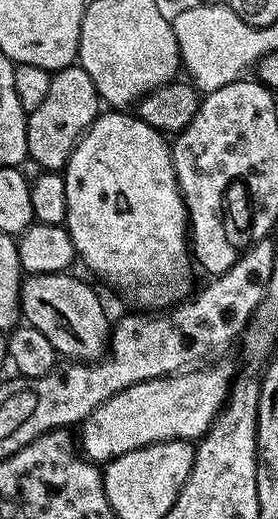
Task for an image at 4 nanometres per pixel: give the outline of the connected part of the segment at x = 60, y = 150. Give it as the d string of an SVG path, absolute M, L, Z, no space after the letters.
M82 68L62 69L51 79L52 90L49 91L48 98L45 101L43 98L27 118L28 156L33 162L36 160L41 165L41 170L60 171L67 166L72 152L85 134L93 128L92 120L95 119L96 112L102 109L102 102L96 96L92 80Z

